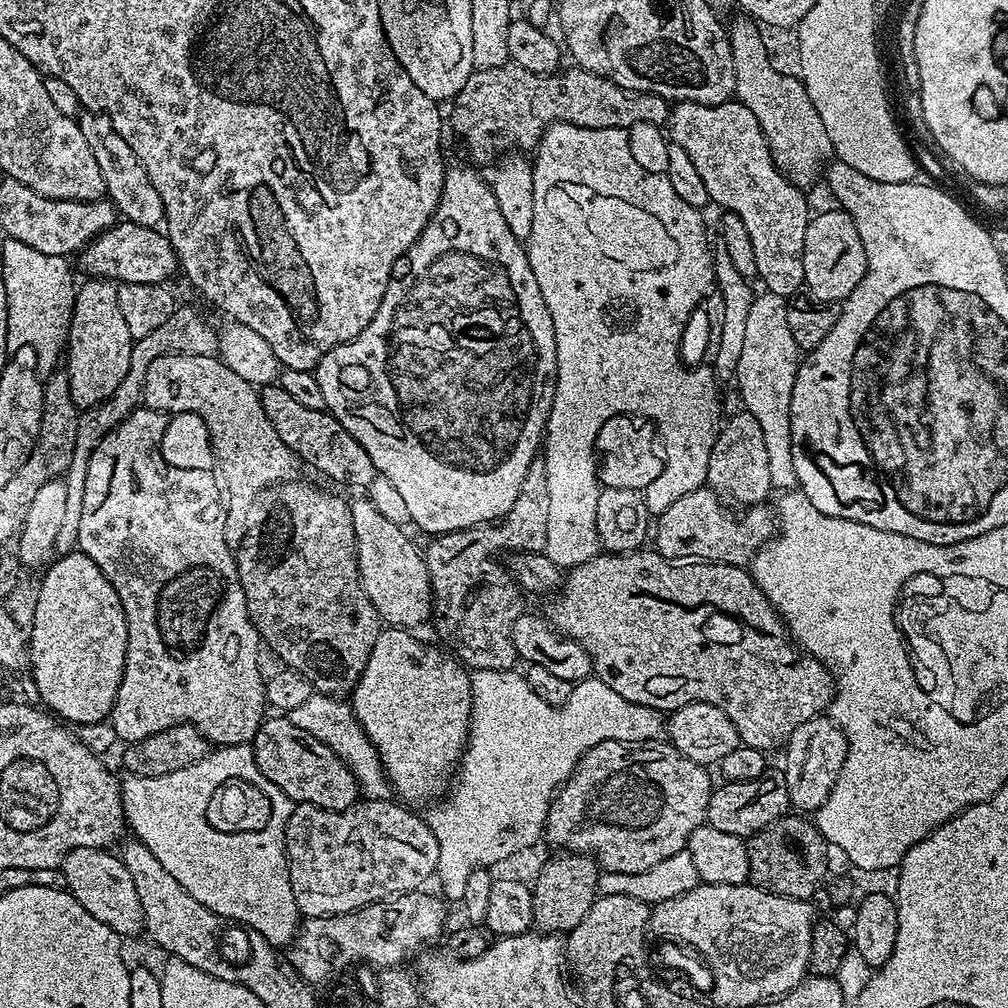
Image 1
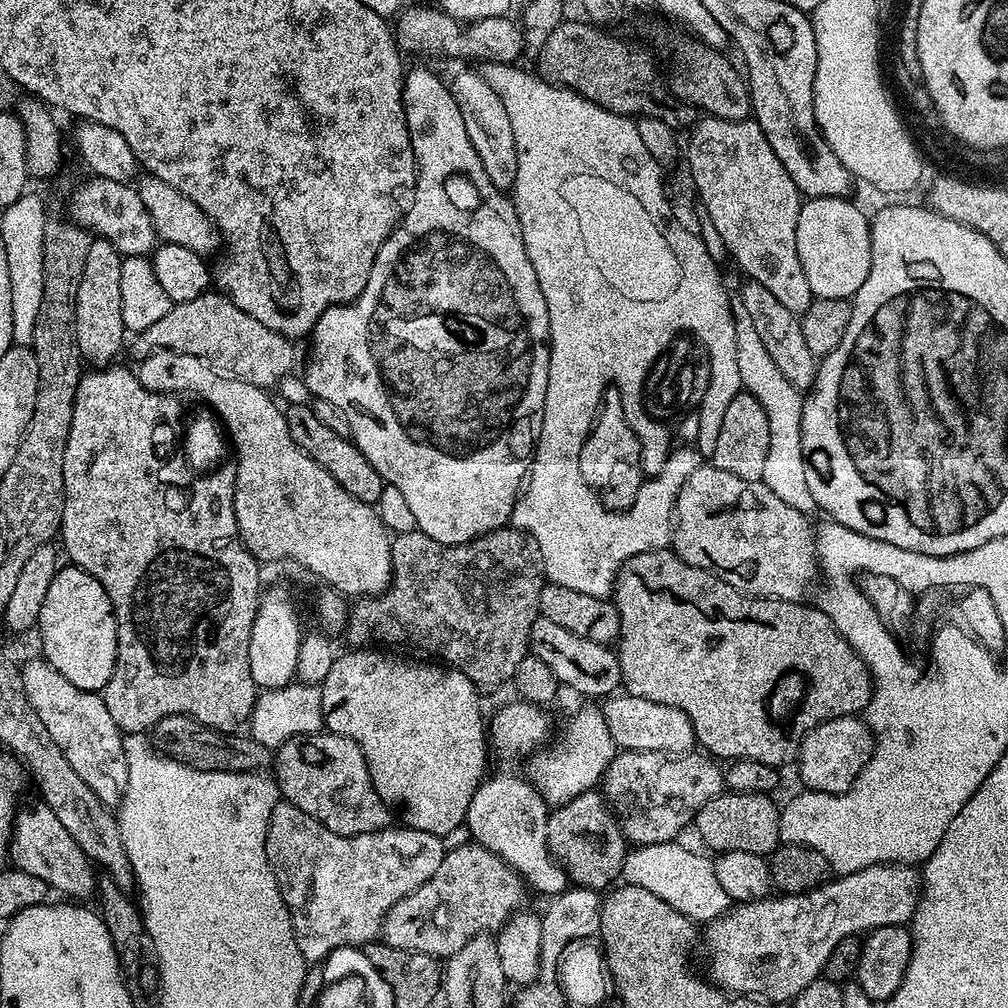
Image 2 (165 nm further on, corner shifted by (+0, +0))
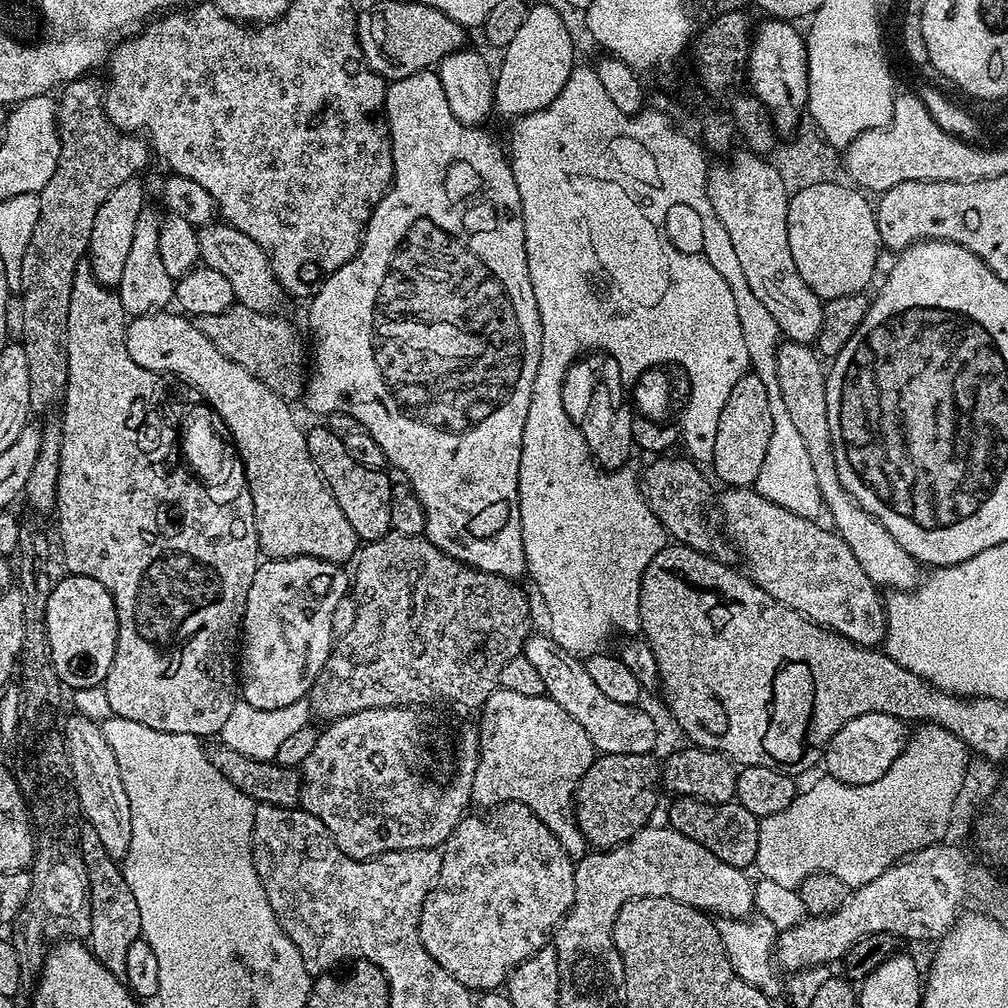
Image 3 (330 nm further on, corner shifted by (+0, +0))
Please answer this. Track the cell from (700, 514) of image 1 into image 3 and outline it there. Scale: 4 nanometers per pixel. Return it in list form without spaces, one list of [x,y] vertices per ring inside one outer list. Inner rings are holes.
[[[755,487],[723,489],[720,496],[720,516],[724,519],[724,528],[730,539],[736,543],[740,556],[744,559],[743,571],[749,580],[753,580],[766,594],[770,594],[778,602],[790,606],[807,620],[829,628],[839,636],[844,636],[850,642],[861,644],[863,648],[876,648],[883,645],[884,636],[888,633],[886,623],[886,604],[878,591],[877,585],[872,583],[866,570],[854,558],[854,550],[846,546],[840,533],[831,527],[815,520],[798,518],[798,514],[790,514],[782,506],[762,498]]]

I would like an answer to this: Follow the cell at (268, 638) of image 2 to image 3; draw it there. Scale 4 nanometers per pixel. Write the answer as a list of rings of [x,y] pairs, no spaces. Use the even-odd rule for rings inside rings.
[[[313,556],[285,560],[268,558],[256,567],[250,594],[246,594],[242,647],[238,652],[238,688],[243,703],[258,706],[258,710],[282,710],[282,706],[305,699],[311,692],[312,684],[334,647],[334,609],[350,592],[350,576],[344,571],[341,565]]]

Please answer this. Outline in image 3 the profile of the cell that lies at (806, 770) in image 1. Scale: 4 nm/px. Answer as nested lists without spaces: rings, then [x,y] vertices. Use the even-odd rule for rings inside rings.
[[[871,712],[858,718],[850,718],[834,738],[830,738],[822,757],[823,767],[828,767],[827,775],[843,784],[869,784],[878,782],[890,766],[894,766],[894,758],[902,754],[908,745],[910,728],[905,721],[894,718],[890,714]]]

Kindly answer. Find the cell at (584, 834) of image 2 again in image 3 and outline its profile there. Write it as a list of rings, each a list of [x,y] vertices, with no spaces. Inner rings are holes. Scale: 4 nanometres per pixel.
[[[600,754],[592,761],[590,770],[582,774],[576,788],[576,821],[582,834],[588,839],[593,849],[616,848],[619,844],[634,838],[649,823],[652,811],[656,808],[656,791],[661,791],[662,768],[656,764],[655,755],[642,754]]]

